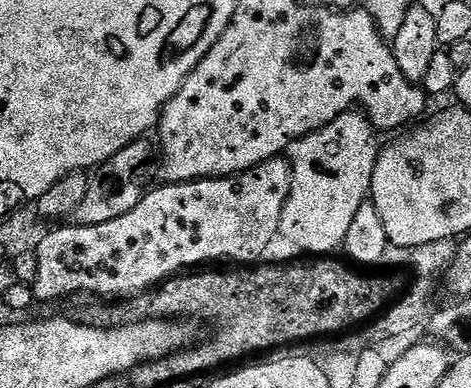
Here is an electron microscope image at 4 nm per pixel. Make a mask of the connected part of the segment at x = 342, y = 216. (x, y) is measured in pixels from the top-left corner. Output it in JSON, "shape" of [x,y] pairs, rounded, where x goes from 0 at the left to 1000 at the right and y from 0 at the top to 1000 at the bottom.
{"shape":[[[747,281],[715,299],[699,325],[684,327],[679,338],[665,338],[658,348],[645,348],[618,371],[618,495],[597,549],[592,606],[599,613],[605,611],[622,634],[654,647],[660,655],[654,660],[660,662],[694,662],[726,639],[732,606],[741,601],[741,580],[749,580],[749,559],[758,559],[758,539],[766,539],[766,528],[781,521],[788,497],[792,436],[800,425],[809,387],[803,353],[807,356],[796,320],[777,294]]]}

